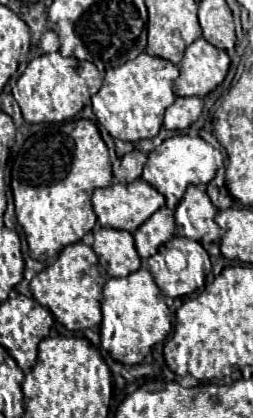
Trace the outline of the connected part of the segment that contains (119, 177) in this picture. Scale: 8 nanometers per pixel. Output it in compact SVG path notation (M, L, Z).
M132 150L132 152L128 152L128 154L119 158L121 161L120 168L115 171L112 169L113 183L128 184L142 176L142 168L148 160L148 156L144 152Z

